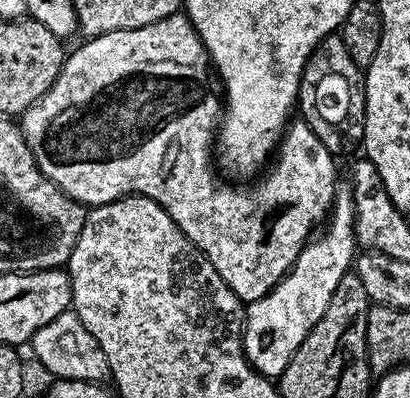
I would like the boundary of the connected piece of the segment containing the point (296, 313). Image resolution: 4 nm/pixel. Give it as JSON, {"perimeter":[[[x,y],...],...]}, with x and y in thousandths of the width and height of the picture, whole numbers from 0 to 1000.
{"perimeter":[[[837,475],[820,487],[817,518],[785,578],[766,593],[763,606],[751,608],[700,693],[659,736],[600,764],[593,884],[612,910],[612,922],[639,942],[678,947],[690,935],[715,887],[724,887],[734,857],[744,857],[763,817],[783,807],[793,776],[802,776],[802,746],[812,746],[822,706],[832,706],[832,696],[859,678],[871,613],[854,477]]]}

